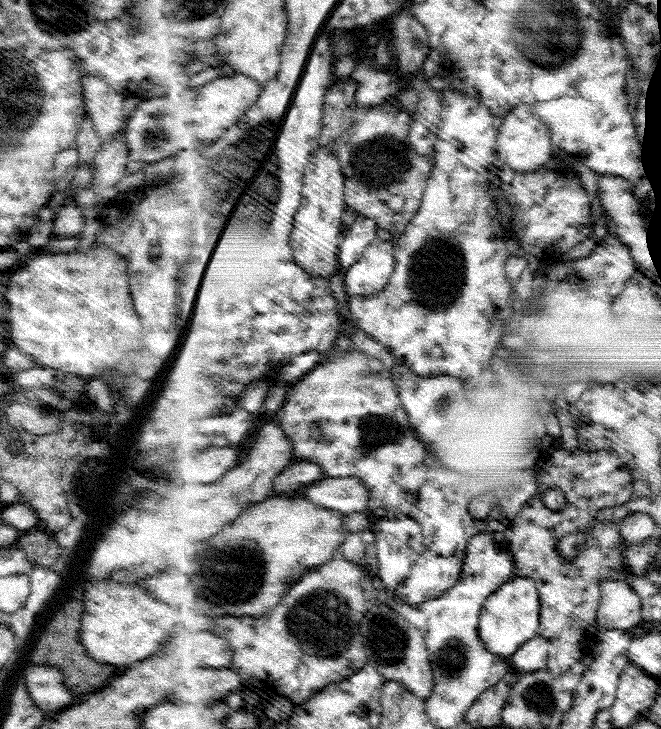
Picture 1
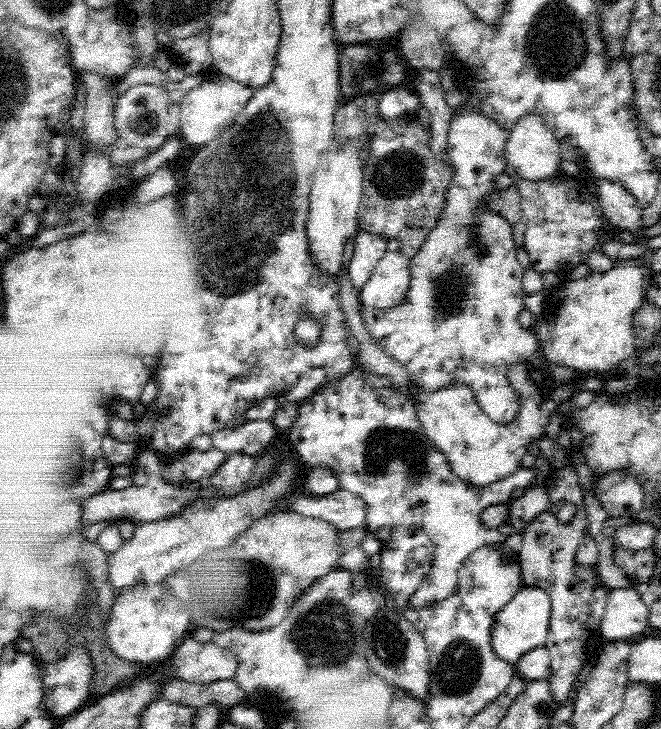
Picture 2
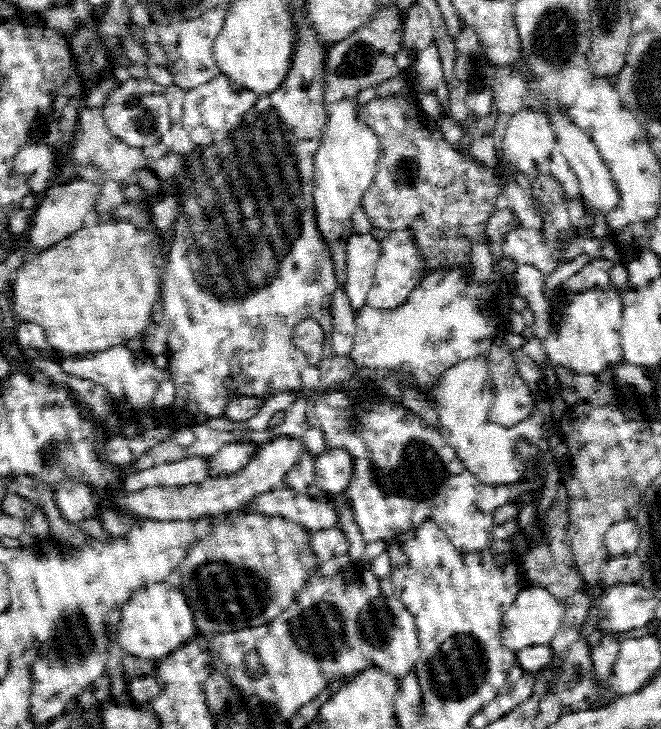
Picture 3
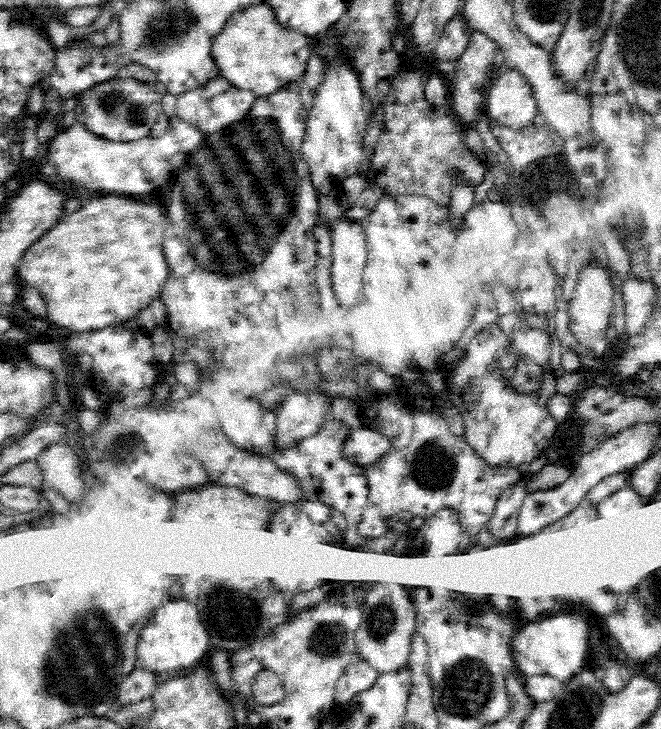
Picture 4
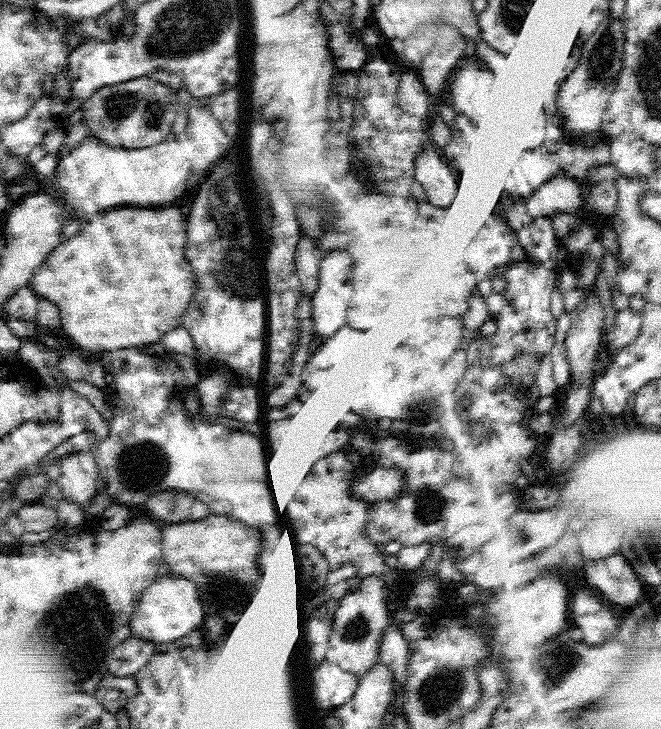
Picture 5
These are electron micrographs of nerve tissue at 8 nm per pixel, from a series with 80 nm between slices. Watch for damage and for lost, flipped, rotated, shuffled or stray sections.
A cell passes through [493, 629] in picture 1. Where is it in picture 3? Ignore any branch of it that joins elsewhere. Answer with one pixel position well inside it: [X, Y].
[535, 618]

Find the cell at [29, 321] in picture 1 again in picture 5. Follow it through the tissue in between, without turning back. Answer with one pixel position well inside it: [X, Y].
[124, 280]

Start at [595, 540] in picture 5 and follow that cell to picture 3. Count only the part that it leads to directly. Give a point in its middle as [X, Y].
[623, 538]

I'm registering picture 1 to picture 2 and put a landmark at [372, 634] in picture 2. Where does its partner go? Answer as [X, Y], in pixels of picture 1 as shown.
[367, 624]

